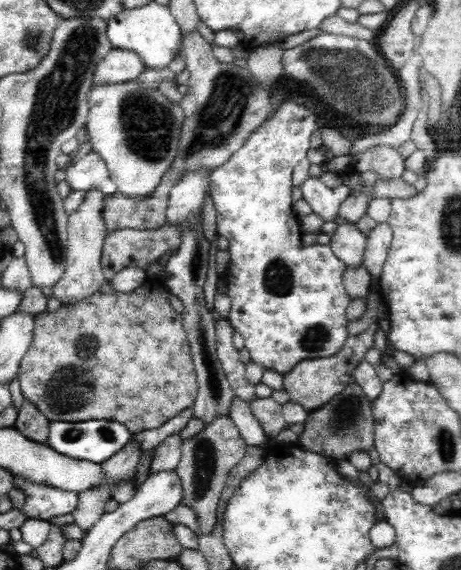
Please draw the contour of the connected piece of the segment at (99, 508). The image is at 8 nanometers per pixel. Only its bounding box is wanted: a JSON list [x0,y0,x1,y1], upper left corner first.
[73,487,111,533]

